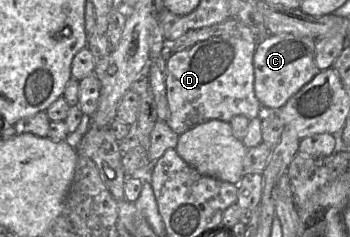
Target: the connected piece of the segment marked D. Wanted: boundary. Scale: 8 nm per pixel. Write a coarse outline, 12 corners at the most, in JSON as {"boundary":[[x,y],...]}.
{"boundary":[[215,36],[166,61],[166,124],[259,116],[258,41]]}

